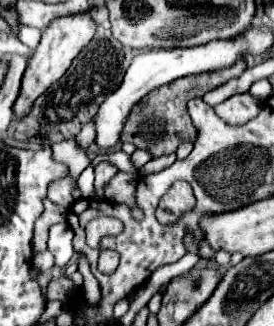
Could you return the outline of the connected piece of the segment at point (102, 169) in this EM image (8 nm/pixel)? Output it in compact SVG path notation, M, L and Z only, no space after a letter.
M102 162L102 164L98 164L94 168L94 174L96 174L96 192L98 192L100 198L102 198L102 186L104 186L104 182L110 180L110 170L118 170L118 168L112 166L112 164L106 164L106 162Z

